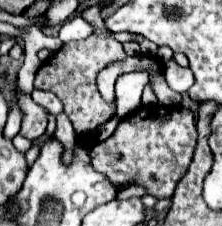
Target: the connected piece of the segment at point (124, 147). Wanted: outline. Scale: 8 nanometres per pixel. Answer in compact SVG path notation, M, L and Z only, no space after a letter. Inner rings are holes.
M142 106L136 114L124 118L108 140L94 146L94 152L90 152L90 156L94 160L94 168L98 168L98 172L114 180L114 184L142 184L148 190L148 194L156 196L158 200L164 200L174 194L178 180L186 174L194 146L196 122L194 114L188 108ZM148 114L162 114L162 118Z

